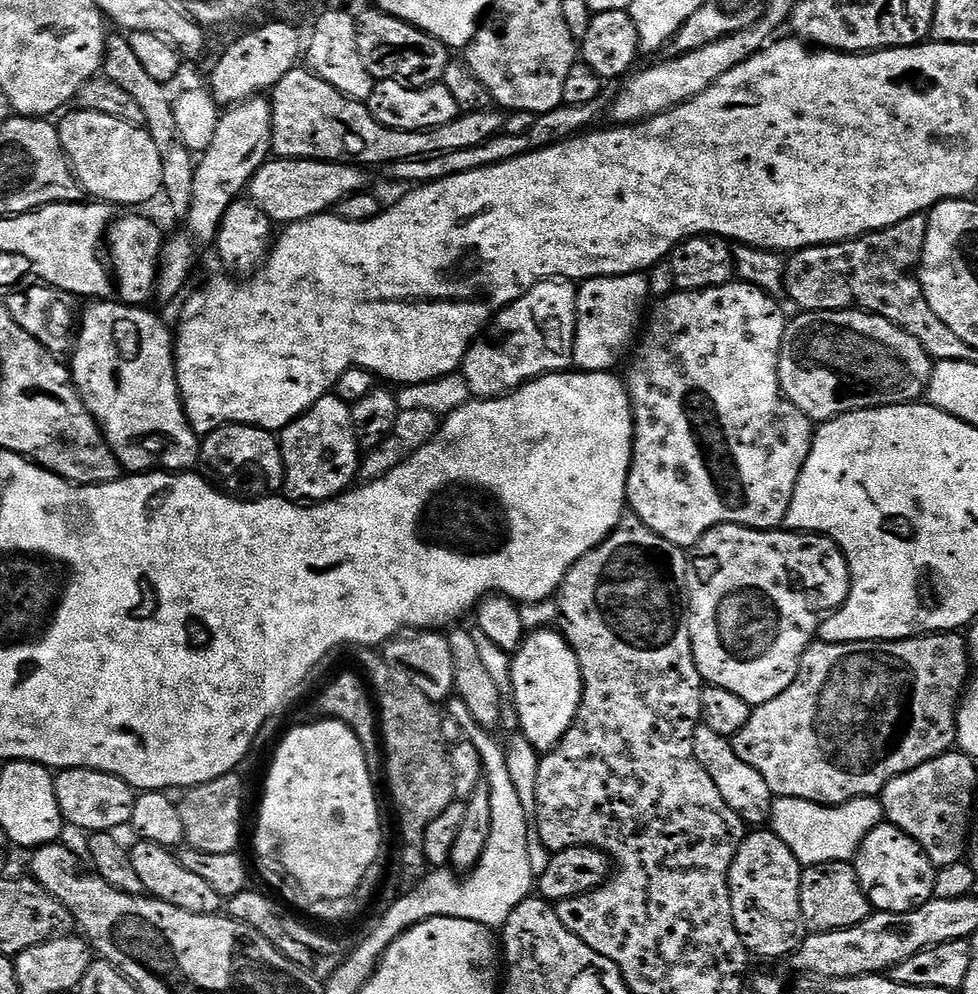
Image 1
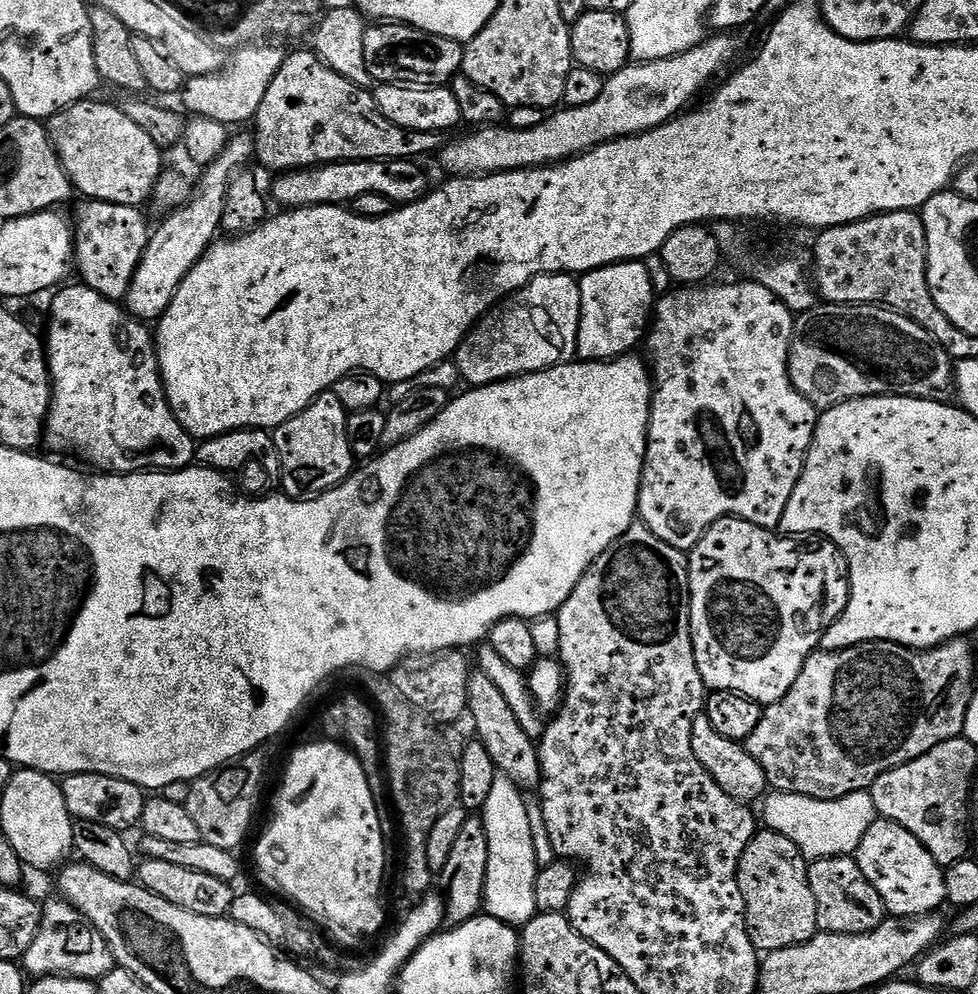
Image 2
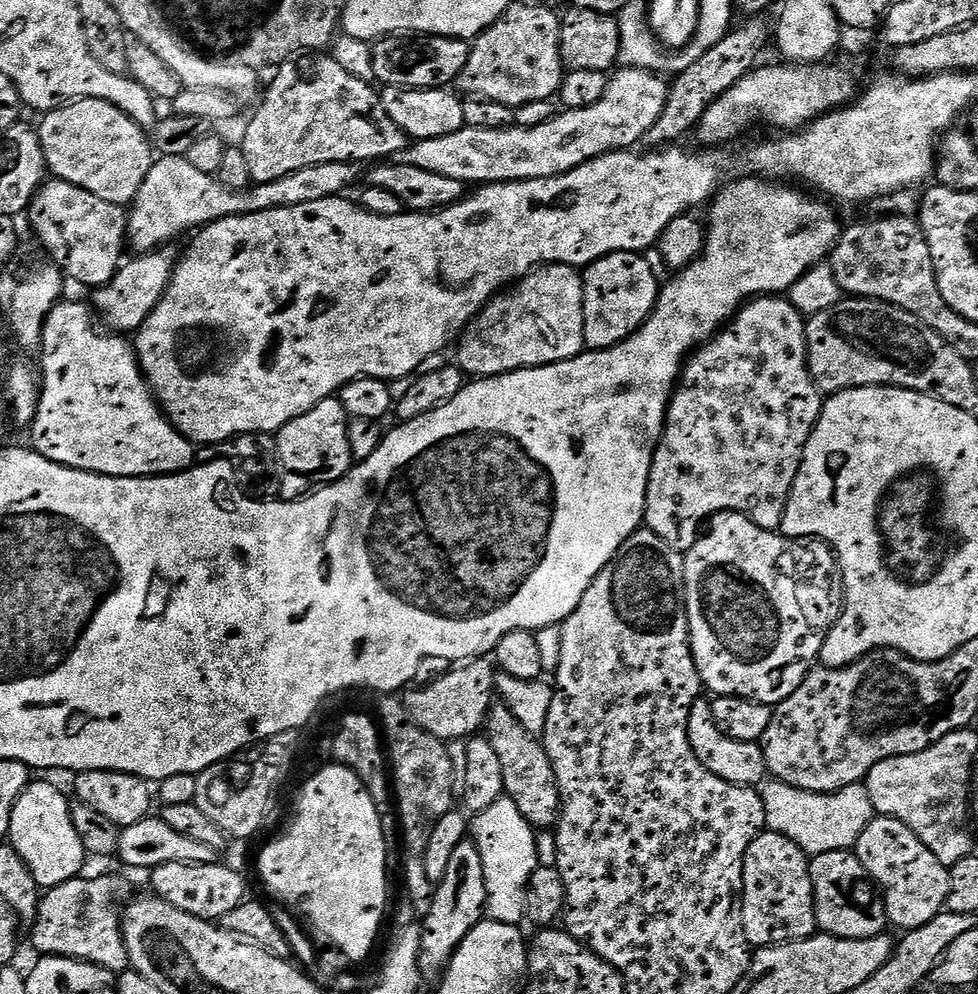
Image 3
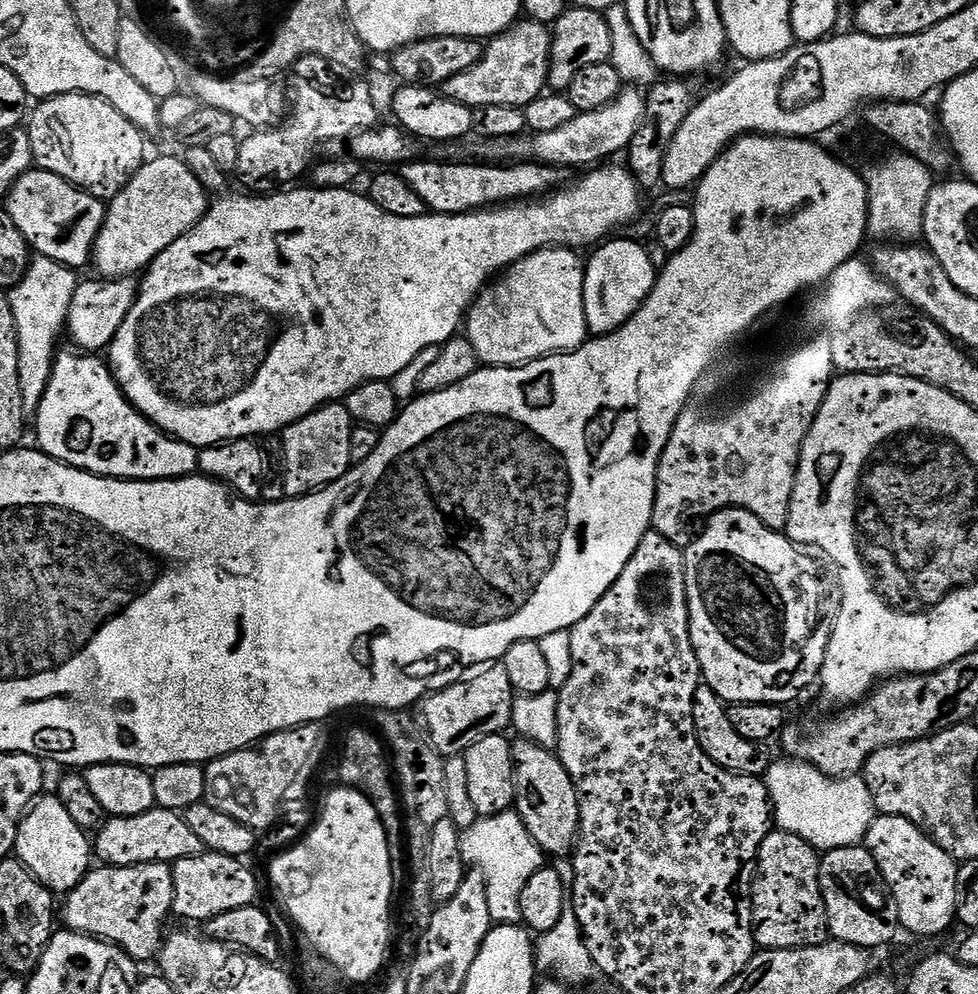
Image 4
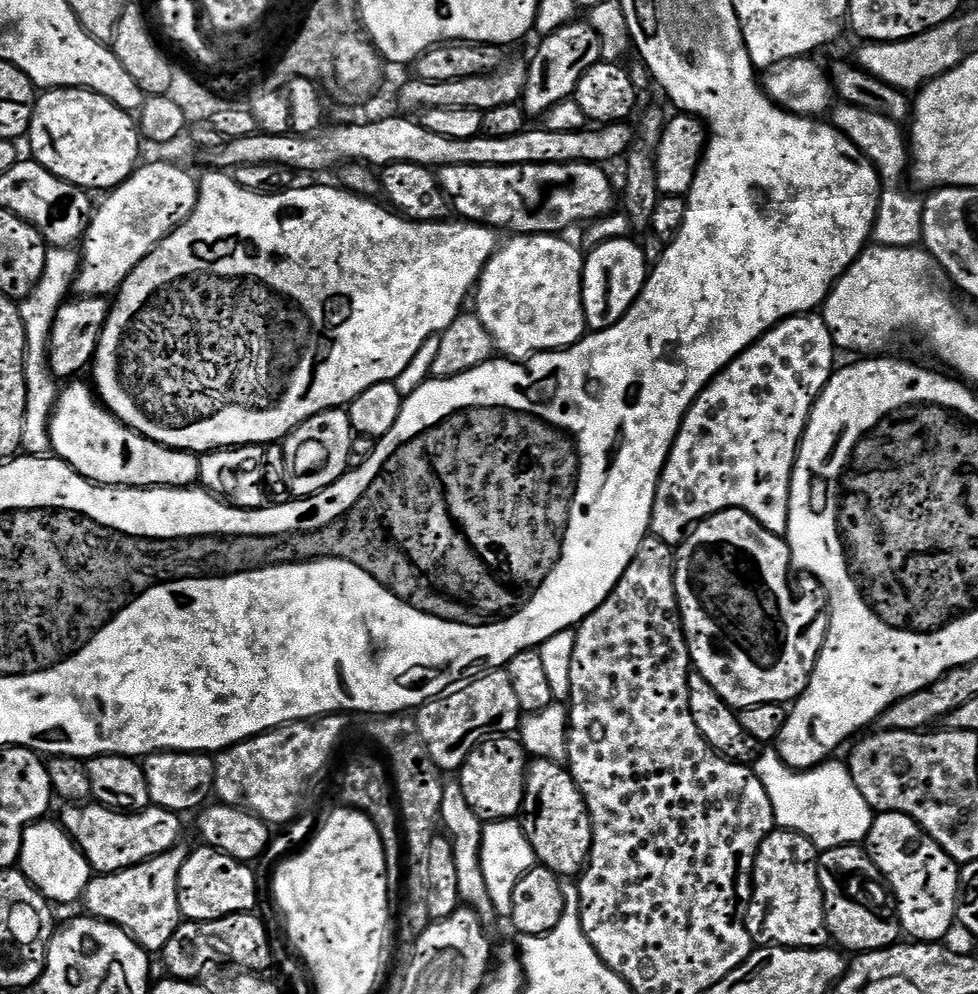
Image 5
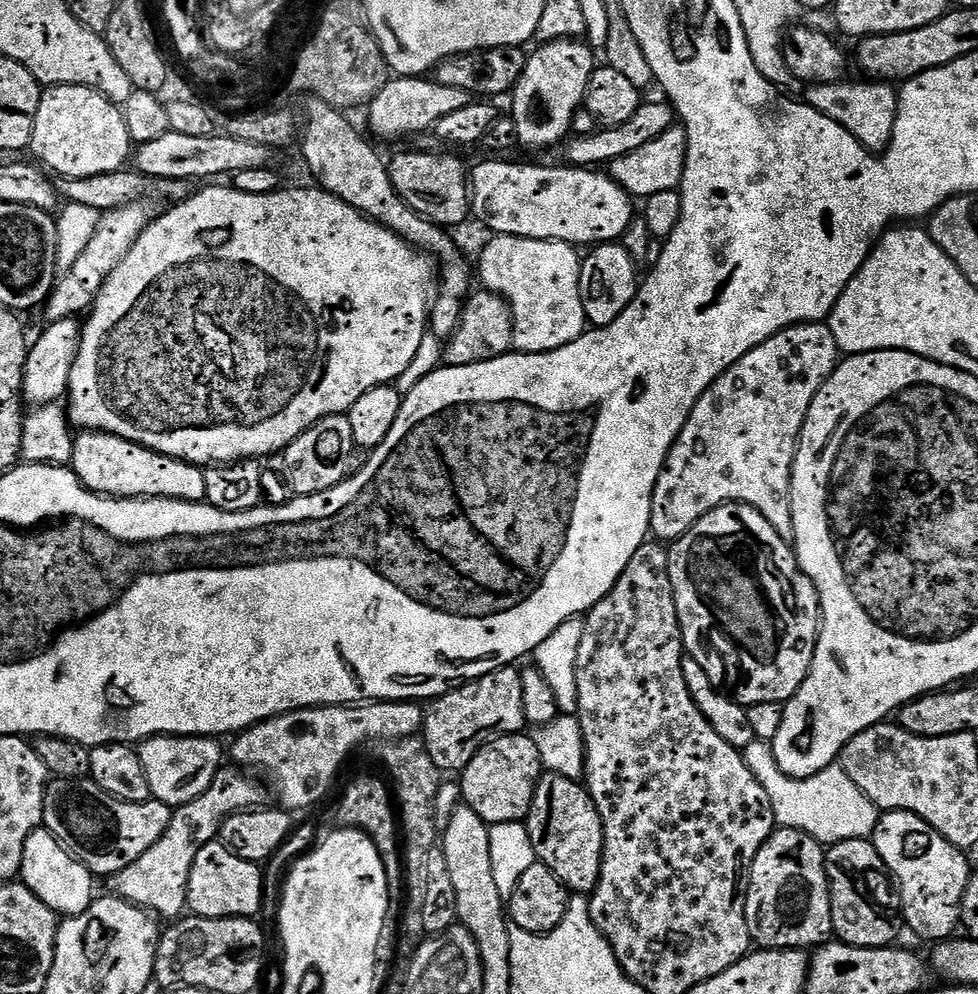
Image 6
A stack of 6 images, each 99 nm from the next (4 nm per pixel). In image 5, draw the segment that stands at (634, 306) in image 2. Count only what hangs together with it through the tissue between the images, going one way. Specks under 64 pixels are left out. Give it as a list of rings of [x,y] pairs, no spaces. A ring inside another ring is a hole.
[[[608,240],[584,257],[582,278],[582,310],[585,325],[593,332],[614,326],[630,310],[642,286],[648,281],[650,266],[644,257],[643,247],[632,240]]]

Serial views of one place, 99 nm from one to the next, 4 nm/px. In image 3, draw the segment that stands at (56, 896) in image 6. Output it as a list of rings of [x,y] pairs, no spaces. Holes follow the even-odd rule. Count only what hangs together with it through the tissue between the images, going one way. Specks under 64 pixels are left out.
[[[40,780],[37,784],[36,781],[29,783],[28,789],[20,795],[10,818],[8,840],[12,849],[26,862],[30,874],[36,879],[41,889],[47,890],[67,880],[77,879],[83,873],[80,871],[84,868],[86,853],[78,838],[78,830],[74,830],[72,825],[70,800],[67,800],[48,780]]]

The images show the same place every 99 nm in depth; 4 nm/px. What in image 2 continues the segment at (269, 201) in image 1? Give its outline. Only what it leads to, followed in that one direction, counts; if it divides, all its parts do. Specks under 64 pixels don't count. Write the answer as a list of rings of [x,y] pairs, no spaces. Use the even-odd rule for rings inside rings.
[[[338,160],[334,164],[323,166],[313,166],[285,172],[277,175],[272,184],[271,199],[276,199],[281,209],[291,210],[293,208],[313,208],[319,204],[335,204],[337,206],[348,206],[354,198],[359,198],[361,194],[382,194],[382,198],[391,200],[393,205],[403,206],[413,204],[423,196],[427,196],[430,191],[428,176],[419,168],[416,160]]]

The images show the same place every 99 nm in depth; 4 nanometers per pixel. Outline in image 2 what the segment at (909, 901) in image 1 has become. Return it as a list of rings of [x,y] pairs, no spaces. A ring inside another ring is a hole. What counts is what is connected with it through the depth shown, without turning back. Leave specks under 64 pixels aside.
[[[877,818],[870,830],[866,830],[860,849],[854,855],[862,874],[866,874],[870,886],[878,890],[885,909],[893,917],[927,916],[935,913],[939,904],[945,903],[944,868],[932,857],[930,850],[910,834],[910,830],[894,821]]]

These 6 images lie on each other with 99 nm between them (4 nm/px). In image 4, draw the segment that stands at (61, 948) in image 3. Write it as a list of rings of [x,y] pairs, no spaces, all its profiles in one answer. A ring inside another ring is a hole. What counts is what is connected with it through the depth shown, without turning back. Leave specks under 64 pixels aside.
[[[135,864],[125,868],[93,867],[78,886],[67,893],[63,927],[115,944],[137,962],[159,951],[168,916],[173,915],[174,882],[172,864]]]

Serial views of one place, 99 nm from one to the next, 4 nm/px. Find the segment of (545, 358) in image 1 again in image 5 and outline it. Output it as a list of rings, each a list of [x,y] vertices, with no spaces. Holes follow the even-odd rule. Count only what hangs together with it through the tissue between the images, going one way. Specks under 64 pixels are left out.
[[[516,234],[497,247],[496,253],[486,262],[486,266],[480,275],[480,282],[474,289],[474,300],[476,296],[476,308],[474,315],[486,326],[486,330],[492,339],[492,347],[501,357],[517,362],[523,362],[530,356],[535,356],[538,352],[559,352],[562,348],[571,348],[586,335],[586,325],[584,322],[584,311],[582,310],[582,278],[584,277],[584,257],[583,251],[579,252],[570,241],[564,240],[560,234]]]

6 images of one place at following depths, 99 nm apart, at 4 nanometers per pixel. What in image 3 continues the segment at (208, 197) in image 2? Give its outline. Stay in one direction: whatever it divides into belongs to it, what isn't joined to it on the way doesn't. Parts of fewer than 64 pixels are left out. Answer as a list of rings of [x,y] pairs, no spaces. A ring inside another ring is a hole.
[[[164,246],[157,251],[135,255],[134,260],[125,259],[111,282],[91,293],[90,304],[95,315],[102,320],[104,316],[105,322],[109,324],[107,327],[113,333],[135,333],[146,322],[146,318],[150,318],[154,306],[158,306],[166,294],[172,281],[172,272],[177,266],[177,256],[178,252],[172,246]]]

